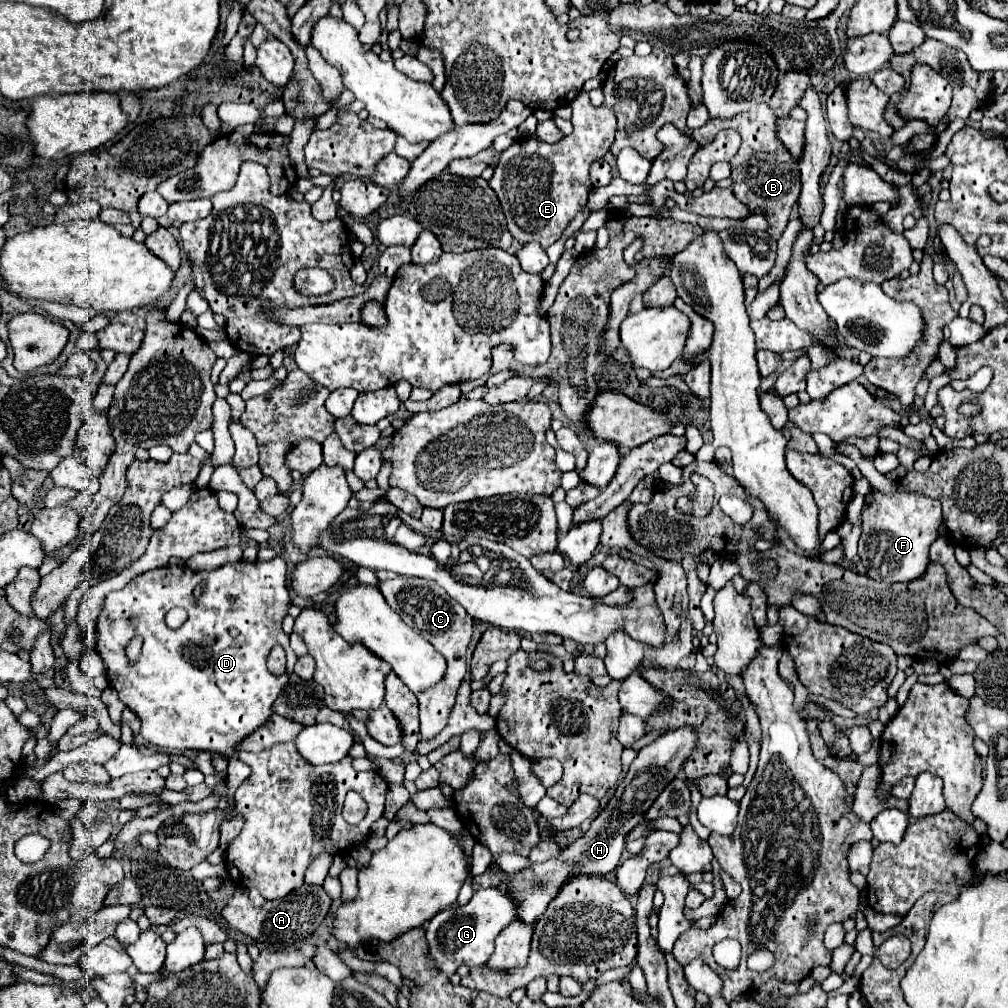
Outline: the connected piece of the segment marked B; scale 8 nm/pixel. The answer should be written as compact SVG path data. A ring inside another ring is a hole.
M758 104L758 108L740 112L732 120L710 120L706 126L696 128L692 138L696 142L698 142L698 136L702 140L712 140L718 134L718 130L726 130L726 128L732 128L742 136L740 150L736 152L734 160L730 160L730 164L732 164L730 178L734 182L732 192L748 208L768 208L770 228L772 228L768 232L774 238L778 238L778 236L782 236L782 232L790 220L792 206L798 202L800 172L798 172L798 162L790 156L790 152L786 152L786 146L776 138L774 120L776 120L776 114L772 112L772 108L768 104Z

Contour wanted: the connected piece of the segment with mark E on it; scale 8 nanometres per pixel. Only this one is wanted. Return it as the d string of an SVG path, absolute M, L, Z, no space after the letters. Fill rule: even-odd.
M584 90L570 106L574 110L572 118L578 118L578 122L572 122L574 132L570 136L564 136L556 144L546 144L538 138L514 142L502 152L494 176L488 182L500 200L508 230L520 246L538 242L546 250L562 236L570 220L586 206L592 188L588 174L592 162L602 160L614 142L616 116L612 114L610 118L610 108L604 104L592 106Z

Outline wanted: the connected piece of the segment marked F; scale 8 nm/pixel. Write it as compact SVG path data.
M874 490L872 496L866 496L868 508L862 512L862 534L858 542L858 556L864 564L870 578L880 582L908 582L926 572L928 566L928 548L936 540L936 528L942 524L942 506L938 500L908 492L908 490L896 490L892 494L882 494L880 490Z

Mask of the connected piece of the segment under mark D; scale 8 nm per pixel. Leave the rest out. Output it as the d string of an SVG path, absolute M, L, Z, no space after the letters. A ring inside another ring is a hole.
M276 556L270 562L254 564L240 560L212 572L196 572L188 566L164 566L144 572L122 590L106 594L102 610L94 622L98 634L96 652L106 664L110 688L114 688L118 698L140 718L140 734L146 742L170 752L208 750L222 756L236 756L236 744L268 720L272 714L272 702L288 684L288 674L296 664L288 636L282 632L282 618L292 604L286 580L286 562ZM198 584L204 586L200 604L196 604L192 596ZM176 606L188 612L188 620L180 628L172 630L166 626L164 616ZM230 628L240 630L238 638L230 636ZM134 636L142 636L144 642L138 660L130 664L126 658L126 646ZM274 646L282 646L284 652L288 652L288 672L282 676L270 674L266 668L268 654Z

